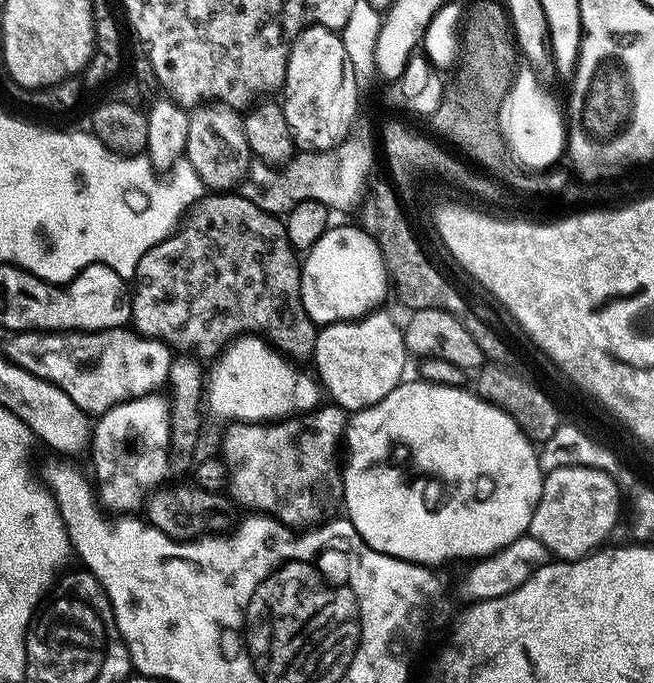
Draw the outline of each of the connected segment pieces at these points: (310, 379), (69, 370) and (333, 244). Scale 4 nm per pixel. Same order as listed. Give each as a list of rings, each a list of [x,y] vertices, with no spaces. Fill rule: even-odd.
[[[245,334],[236,337],[235,340],[229,343],[228,347],[223,352],[219,353],[211,361],[212,369],[207,369],[206,372],[206,412],[213,416],[216,420],[233,420],[233,425],[239,424],[259,424],[261,422],[279,422],[285,418],[295,417],[297,414],[307,414],[321,403],[320,392],[322,394],[321,385],[318,383],[317,377],[311,371],[303,372],[300,368],[295,368],[293,361],[285,356],[283,352],[279,352],[272,346],[271,343],[263,335],[260,334]]]
[[[128,326],[123,328],[111,328],[110,330],[102,330],[101,332],[18,332],[5,335],[5,337],[4,350],[2,350],[2,356],[5,359],[10,361],[10,363],[18,365],[22,370],[29,371],[30,374],[37,375],[38,378],[42,378],[46,382],[52,383],[54,386],[58,387],[64,394],[70,396],[70,400],[74,402],[74,405],[78,406],[82,412],[87,414],[99,414],[127,400],[151,396],[157,390],[163,389],[165,385],[167,385],[168,371],[174,359],[173,349],[169,348],[168,345],[163,344],[160,340],[151,340],[148,336],[141,336],[139,332]]]
[[[360,226],[329,227],[306,252],[300,264],[300,293],[306,314],[318,326],[367,316],[390,292],[387,266],[375,241]],[[344,280],[344,292],[339,292]]]

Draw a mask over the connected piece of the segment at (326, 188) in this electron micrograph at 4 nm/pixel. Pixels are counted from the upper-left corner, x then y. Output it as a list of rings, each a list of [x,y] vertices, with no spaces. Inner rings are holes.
[[[353,130],[335,147],[322,152],[299,151],[283,166],[251,163],[242,182],[243,187],[248,188],[242,188],[240,194],[258,205],[264,212],[275,216],[283,215],[294,203],[308,200],[318,201],[334,212],[336,210],[346,212],[352,209],[355,211],[364,199],[370,180],[368,172],[373,164],[374,150],[371,140],[359,130]],[[259,176],[264,179],[264,188],[272,195],[272,200],[264,196],[262,189],[252,188]]]

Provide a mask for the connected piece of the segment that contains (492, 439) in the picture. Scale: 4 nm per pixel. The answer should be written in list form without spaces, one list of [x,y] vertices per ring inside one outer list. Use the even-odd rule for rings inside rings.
[[[408,378],[394,390],[390,390],[390,394],[386,394],[386,398],[382,398],[382,402],[349,415],[346,429],[346,459],[342,464],[344,478],[342,508],[346,513],[347,520],[356,527],[358,534],[368,545],[382,554],[393,556],[399,560],[409,560],[425,566],[437,566],[436,564],[444,564],[447,560],[469,559],[468,561],[471,561],[473,558],[490,556],[499,548],[505,548],[507,544],[528,532],[532,515],[542,498],[546,475],[545,469],[540,469],[536,448],[537,445],[528,439],[527,434],[509,412],[504,412],[497,404],[491,404],[489,400],[477,396],[475,391],[469,390],[467,387],[451,388],[450,386],[427,384],[425,380],[419,378],[413,378],[413,380]]]

